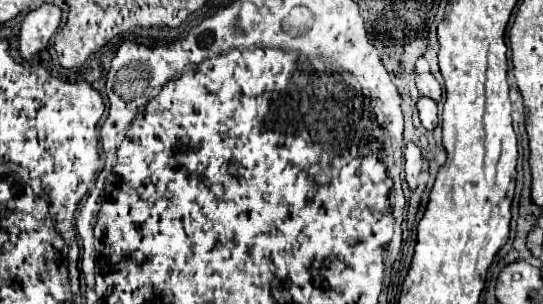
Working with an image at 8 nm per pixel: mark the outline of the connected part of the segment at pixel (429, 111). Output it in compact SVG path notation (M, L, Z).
M422 96L422 98L418 100L416 108L418 108L418 112L420 112L422 126L424 126L426 130L434 130L436 124L438 124L438 108L436 108L436 102Z

